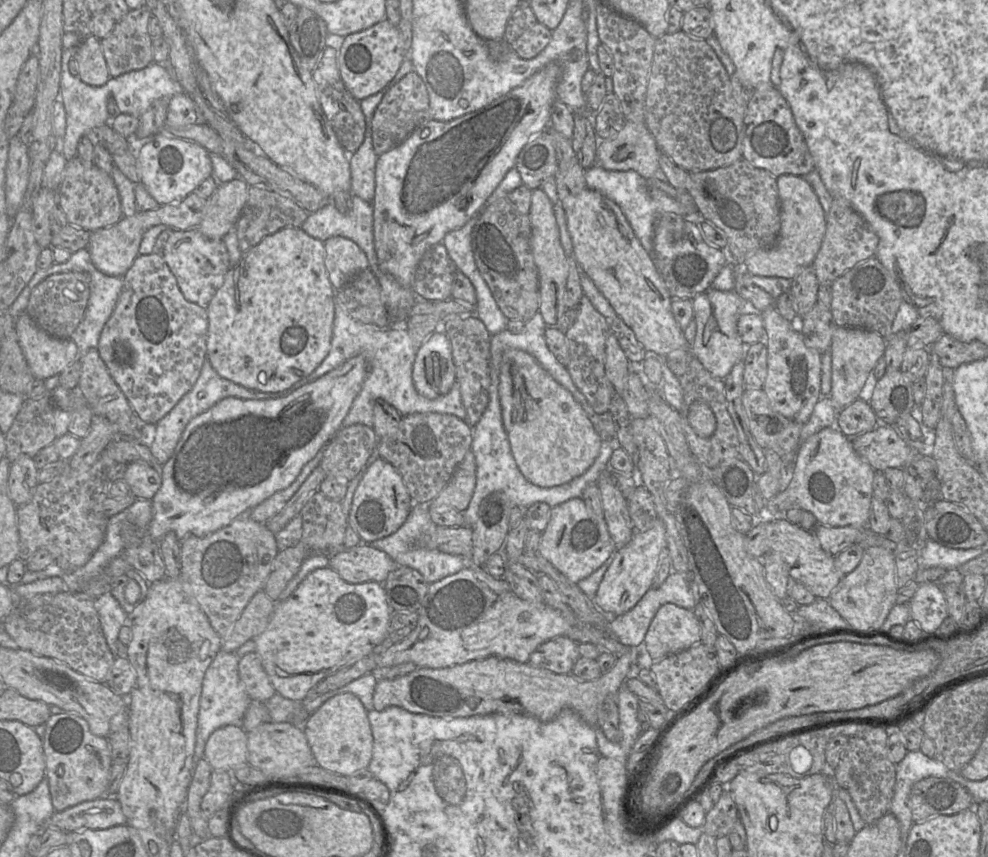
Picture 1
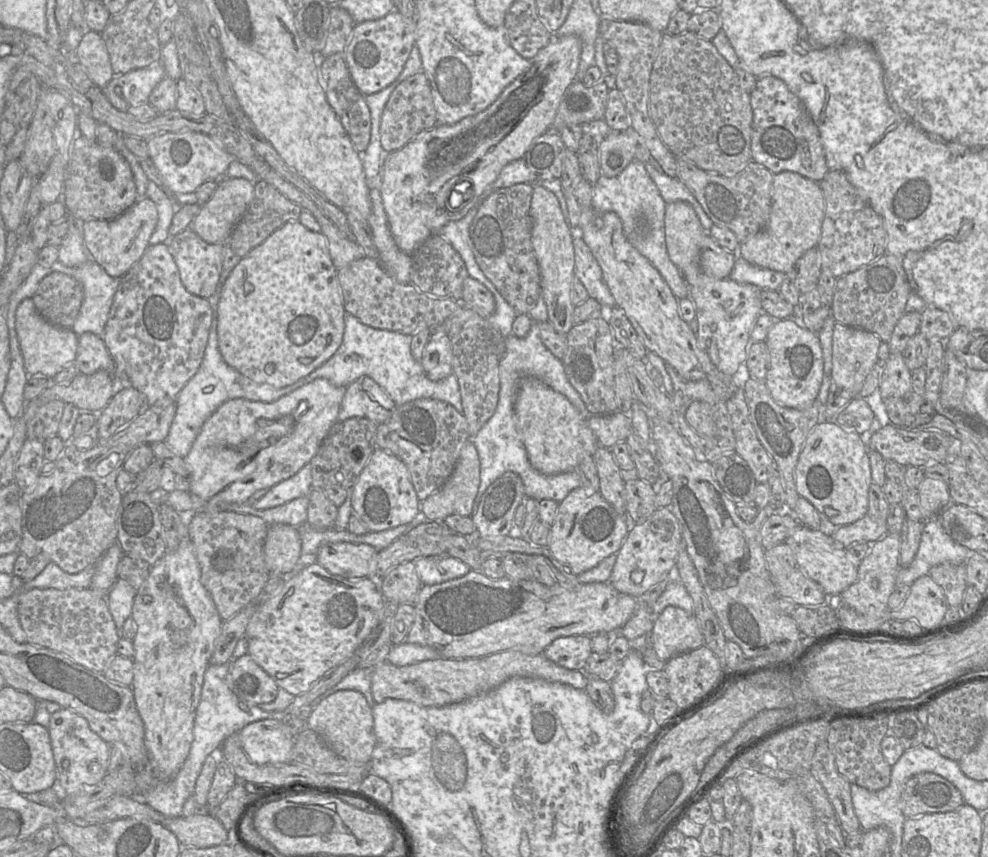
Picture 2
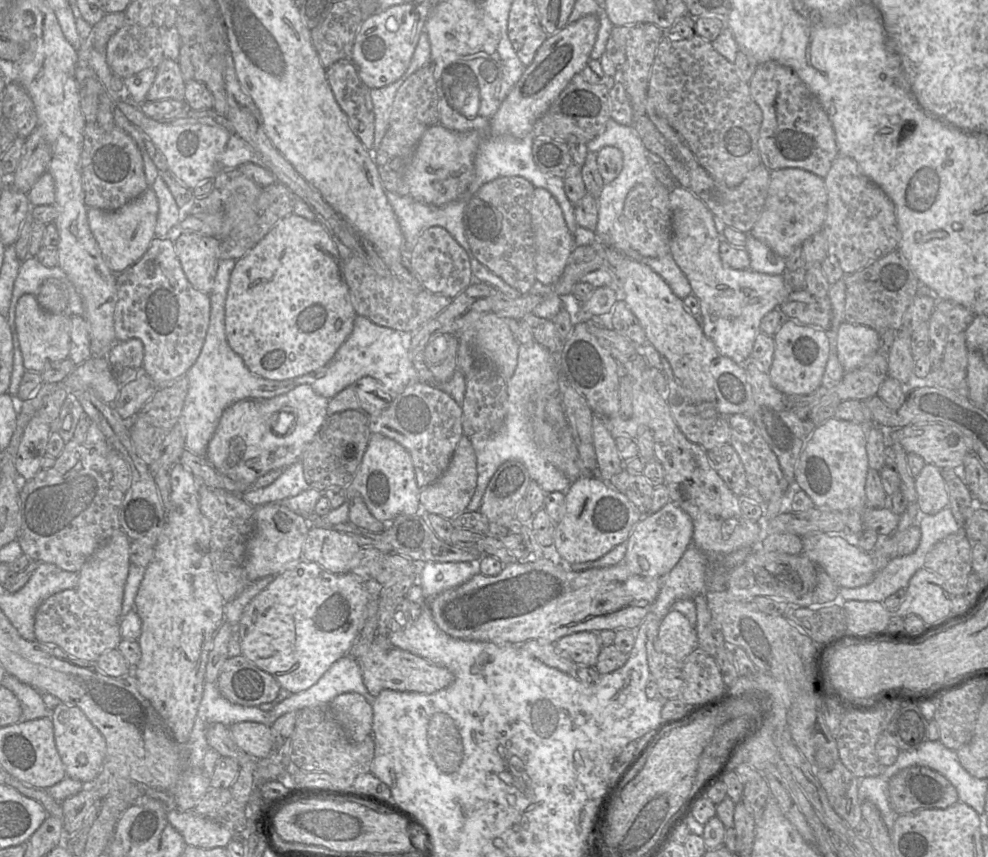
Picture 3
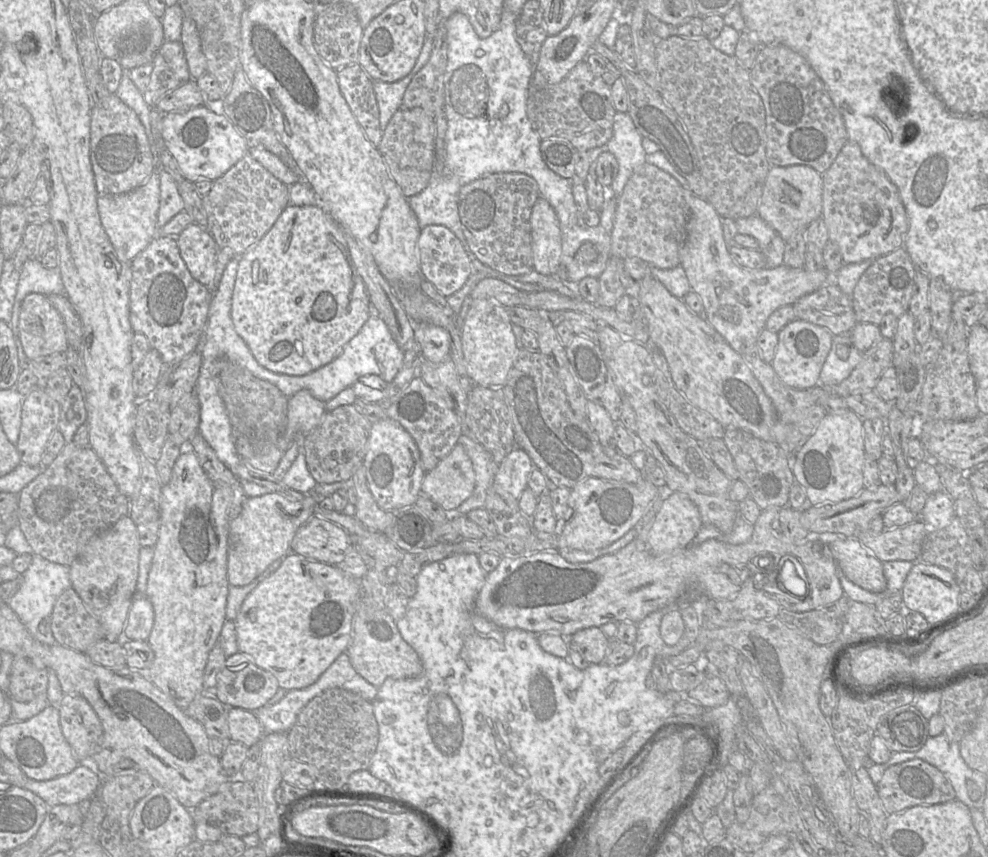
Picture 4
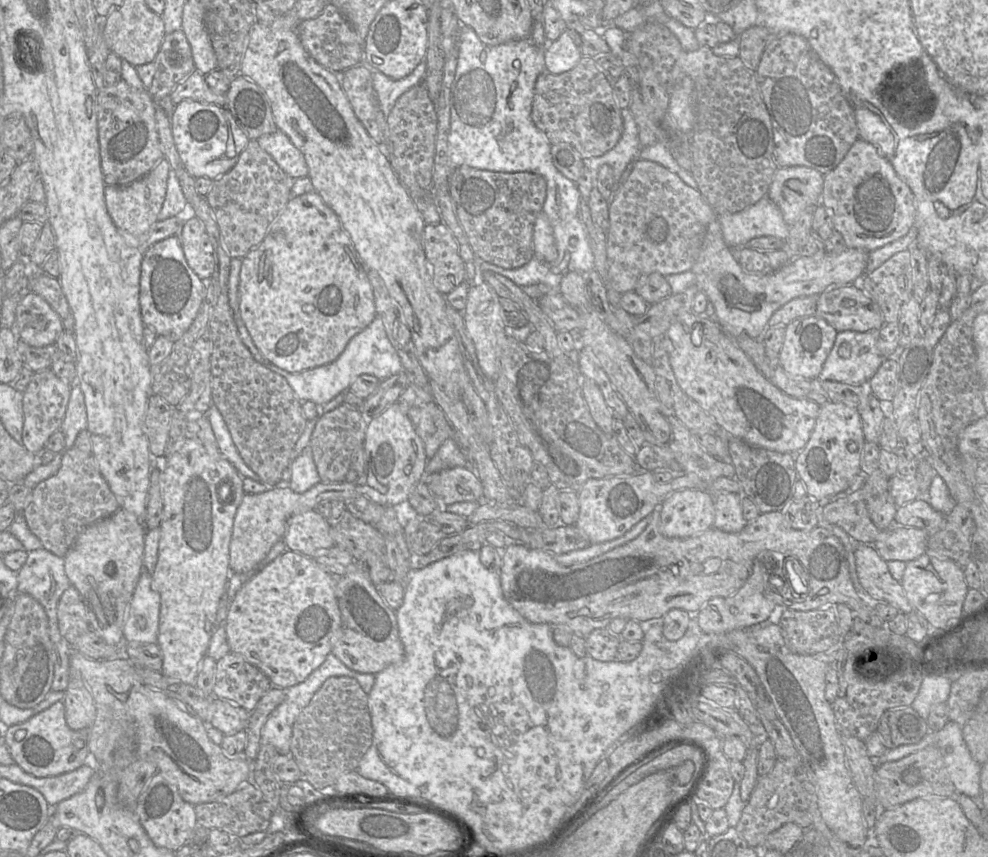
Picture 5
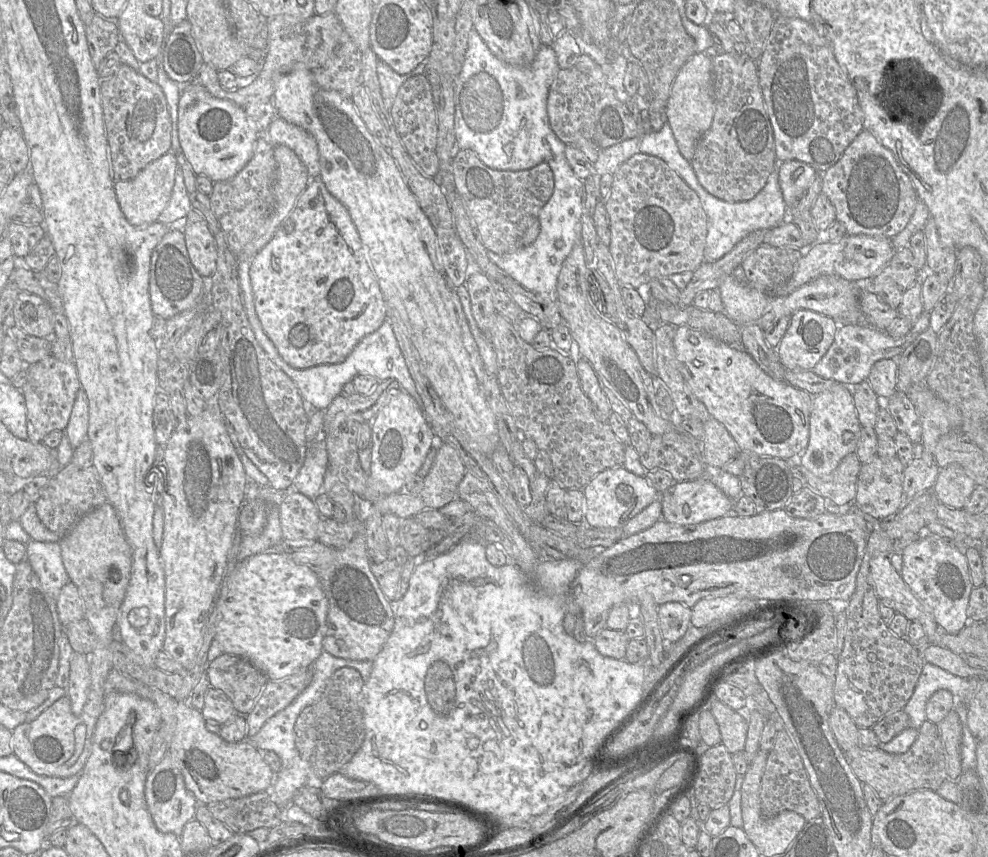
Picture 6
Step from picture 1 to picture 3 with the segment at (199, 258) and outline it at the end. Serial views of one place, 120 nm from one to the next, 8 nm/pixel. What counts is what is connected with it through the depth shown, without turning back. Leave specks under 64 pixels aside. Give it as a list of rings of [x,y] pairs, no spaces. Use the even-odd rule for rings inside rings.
[[[191,232],[176,233],[170,239],[189,283],[196,290],[210,294],[221,261],[220,241]]]

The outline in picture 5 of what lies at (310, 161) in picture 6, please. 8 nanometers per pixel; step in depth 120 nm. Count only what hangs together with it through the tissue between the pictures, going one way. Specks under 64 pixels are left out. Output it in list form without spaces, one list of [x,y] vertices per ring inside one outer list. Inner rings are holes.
[[[281,130],[257,139],[260,147],[266,151],[278,166],[292,179],[292,196],[299,196],[314,191],[308,177],[308,165],[303,153],[292,143]]]

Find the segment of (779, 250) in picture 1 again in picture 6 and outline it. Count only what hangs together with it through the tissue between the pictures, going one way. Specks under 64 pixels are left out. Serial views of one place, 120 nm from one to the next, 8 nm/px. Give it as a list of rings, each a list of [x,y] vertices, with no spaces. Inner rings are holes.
[[[799,160],[780,164],[779,185],[788,209],[797,204],[818,174],[812,166]]]

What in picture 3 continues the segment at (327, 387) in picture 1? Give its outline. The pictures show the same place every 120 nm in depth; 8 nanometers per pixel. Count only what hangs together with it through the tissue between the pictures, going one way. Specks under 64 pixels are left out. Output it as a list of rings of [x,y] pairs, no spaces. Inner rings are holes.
[[[302,384],[270,399],[245,399],[226,408],[204,457],[218,472],[234,481],[253,484],[267,472],[286,468],[301,459],[302,452],[328,416],[329,399],[317,394],[311,385]],[[284,413],[293,413],[293,426],[284,435],[273,430],[273,424]]]

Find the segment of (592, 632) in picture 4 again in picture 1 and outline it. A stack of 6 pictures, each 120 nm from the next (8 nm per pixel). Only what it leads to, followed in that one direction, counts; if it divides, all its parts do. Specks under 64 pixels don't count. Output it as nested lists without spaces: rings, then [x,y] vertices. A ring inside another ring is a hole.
[[[565,636],[555,637],[539,645],[527,663],[556,674],[570,674],[580,657],[578,644]]]

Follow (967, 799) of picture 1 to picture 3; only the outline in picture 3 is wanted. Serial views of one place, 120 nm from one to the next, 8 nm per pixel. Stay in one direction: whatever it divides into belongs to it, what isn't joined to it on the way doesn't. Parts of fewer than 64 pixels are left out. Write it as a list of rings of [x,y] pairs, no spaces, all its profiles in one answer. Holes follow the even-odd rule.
[[[910,766],[891,777],[888,798],[897,814],[920,809],[947,808],[959,801],[958,793],[941,773],[925,766]]]

